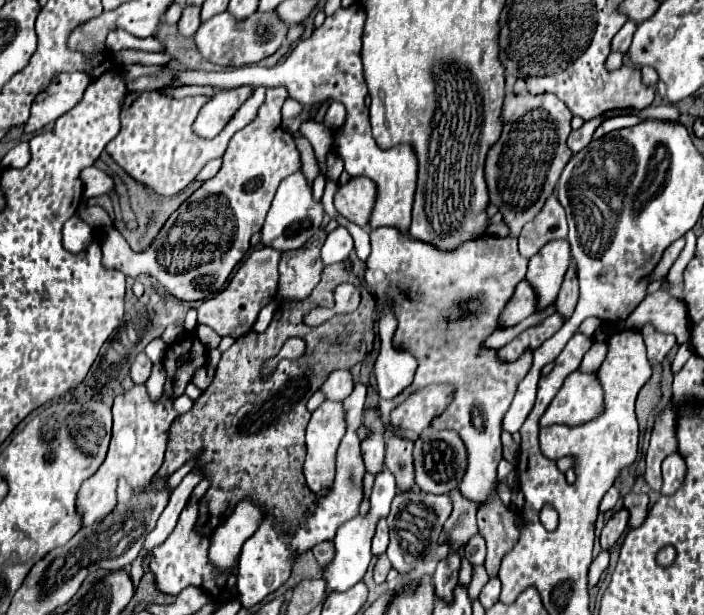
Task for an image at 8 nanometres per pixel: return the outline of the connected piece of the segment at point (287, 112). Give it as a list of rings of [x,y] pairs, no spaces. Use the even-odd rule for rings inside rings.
[[[288,97],[288,101],[284,101],[284,109],[282,109],[282,119],[292,119],[292,117],[298,117],[300,113],[304,111],[302,103],[298,103],[296,99]]]

